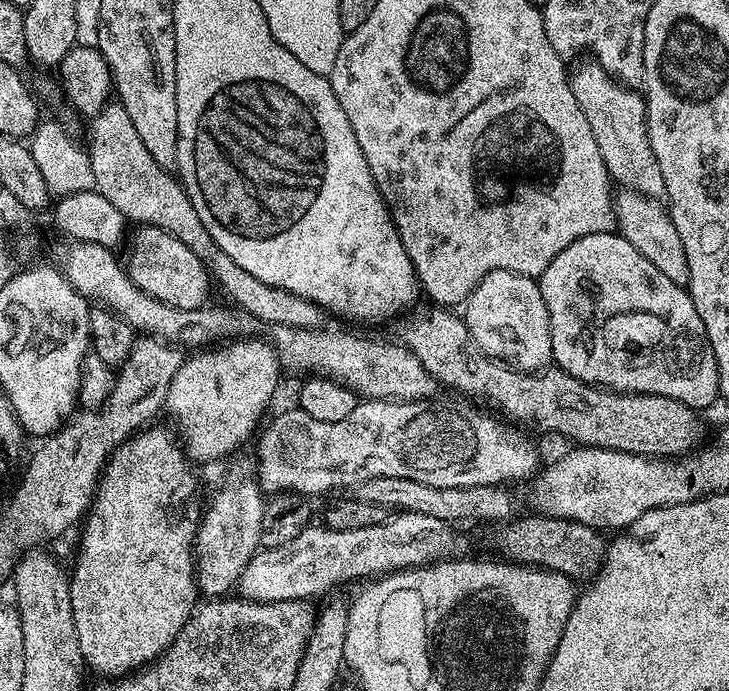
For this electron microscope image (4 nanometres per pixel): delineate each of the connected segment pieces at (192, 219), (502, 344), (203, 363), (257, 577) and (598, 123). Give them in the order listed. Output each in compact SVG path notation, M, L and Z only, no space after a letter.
M109 102L96 116L91 117L88 128L88 154L90 168L93 170L95 191L110 202L128 222L136 226L157 228L182 242L189 250L194 250L204 261L211 277L233 300L235 307L245 317L253 316L267 326L288 326L292 328L319 328L326 313L320 305L302 298L298 294L290 294L290 290L282 290L278 286L270 286L247 270L242 270L230 254L226 254L210 238L210 230L202 226L202 218L198 218L198 210L190 202L183 184L171 171L158 162L154 162L150 150L138 138L138 130L130 114L118 102Z
M494 270L478 282L478 286L462 305L462 319L472 340L481 352L522 372L538 372L553 363L552 335L546 302L542 302L542 290L533 277L514 274L510 270Z
M244 338L233 339L226 348L220 349L218 352L208 352L212 350L200 350L195 354L189 355L184 361L184 365L178 370L178 374L174 374L174 382L170 382L170 390L166 394L164 399L164 408L166 409L166 416L176 423L175 431L178 433L179 439L182 441L182 447L185 452L188 453L188 459L193 462L199 462L199 460L220 460L223 456L231 454L235 448L240 448L248 439L253 436L254 433L261 427L260 419L264 416L264 411L268 408L268 403L272 400L272 395L276 392L276 387L280 384L280 375L282 375L282 369L280 367L280 359L276 356L275 347L267 339L264 340L240 340Z
M396 512L374 526L364 526L354 530L336 530L325 526L309 526L298 534L298 538L286 542L286 546L264 548L250 558L246 570L242 570L238 592L245 600L255 600L258 604L273 604L279 600L304 600L317 598L346 580L356 580L359 576L372 578L379 574L391 574L399 570L411 570L421 566L432 566L437 562L448 562L451 556L460 556L468 544L461 540L457 529L445 520L430 518L430 514Z
M587 63L571 69L570 79L574 98L578 98L578 106L582 106L586 122L590 122L594 142L598 142L598 151L602 154L602 162L606 162L609 177L621 189L637 192L646 199L663 201L666 182L662 178L661 168L658 167L658 158L654 158L654 150L650 150L643 95L611 76L601 64Z

